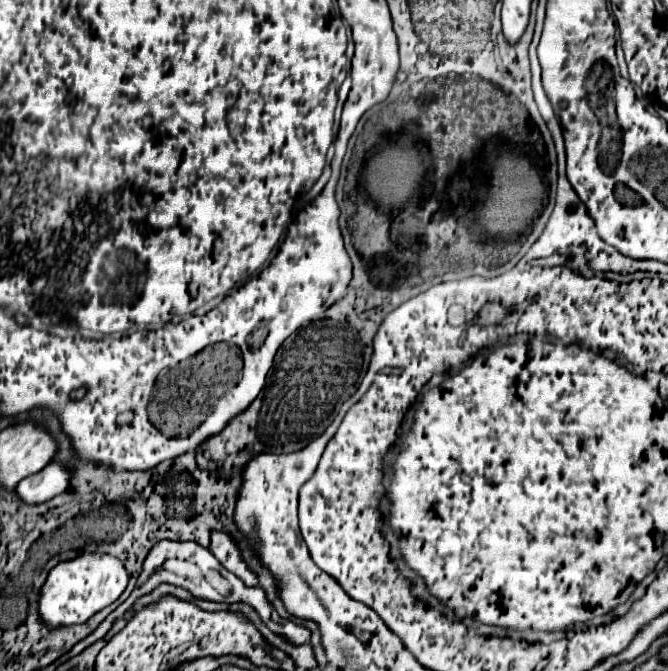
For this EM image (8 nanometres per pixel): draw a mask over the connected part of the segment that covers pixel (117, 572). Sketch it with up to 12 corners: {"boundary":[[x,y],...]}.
{"boundary":[[84,552],[52,568],[40,614],[52,628],[84,624],[116,602],[128,572]]}

